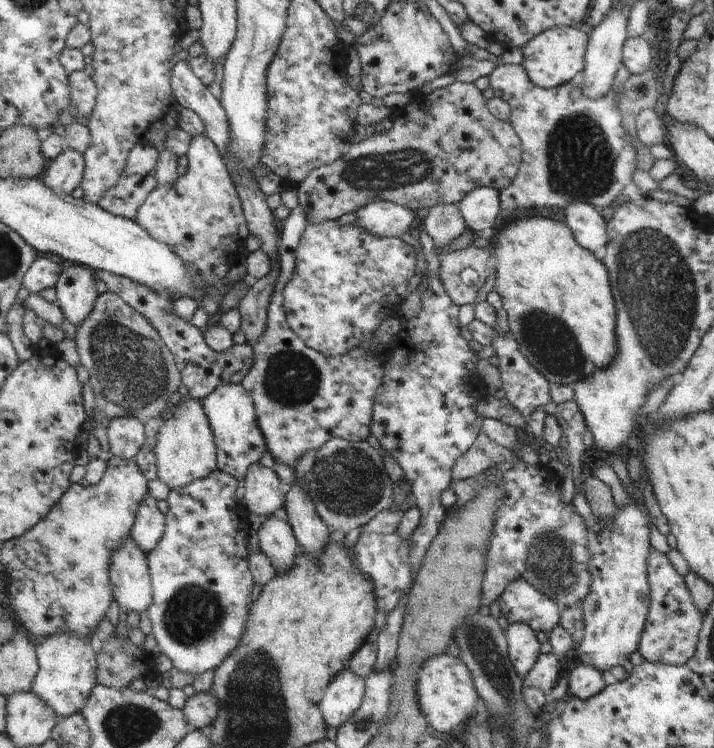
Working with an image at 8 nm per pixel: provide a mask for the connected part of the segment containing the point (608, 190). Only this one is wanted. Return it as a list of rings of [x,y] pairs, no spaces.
[[[523,65],[496,66],[495,70],[489,76],[489,82],[491,88],[495,88],[497,85],[502,87],[502,98],[505,99],[512,108],[512,115],[510,116],[509,123],[516,129],[516,134],[519,134],[522,144],[524,145],[524,160],[519,176],[517,176],[516,180],[513,180],[513,183],[509,184],[505,190],[500,192],[501,210],[505,211],[509,220],[517,220],[514,216],[517,210],[526,211],[533,210],[533,208],[537,208],[537,210],[539,210],[539,208],[558,208],[559,210],[565,210],[567,204],[571,204],[571,202],[584,202],[585,204],[589,204],[589,206],[593,206],[593,208],[600,210],[609,206],[619,195],[621,195],[621,191],[625,186],[632,183],[632,175],[636,168],[636,150],[631,146],[631,140],[629,140],[627,132],[625,132],[623,126],[621,126],[621,115],[618,109],[616,109],[616,107],[618,108],[618,94],[616,95],[613,91],[613,86],[609,87],[609,90],[604,95],[593,97],[592,99],[586,97],[582,93],[582,90],[577,86],[576,80],[561,83],[560,86],[550,89],[542,89],[530,79],[528,72]]]

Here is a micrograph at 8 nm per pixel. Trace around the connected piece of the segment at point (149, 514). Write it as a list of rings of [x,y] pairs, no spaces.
[[[151,494],[139,507],[131,535],[140,544],[140,547],[149,554],[160,543],[165,527],[166,515],[157,508],[157,498]]]

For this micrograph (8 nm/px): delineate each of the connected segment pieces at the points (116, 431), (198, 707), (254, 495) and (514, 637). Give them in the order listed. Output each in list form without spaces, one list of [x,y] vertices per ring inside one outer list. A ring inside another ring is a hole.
[[[134,416],[114,418],[107,428],[110,452],[122,459],[135,458],[146,445],[145,426]]]
[[[201,691],[187,698],[183,709],[194,730],[208,731],[220,715],[220,700],[213,691]]]
[[[255,463],[249,468],[243,484],[245,492],[242,502],[251,513],[267,517],[283,514],[287,488],[275,471]]]
[[[522,622],[510,623],[505,631],[511,660],[517,672],[525,678],[539,658],[537,633],[529,624]]]

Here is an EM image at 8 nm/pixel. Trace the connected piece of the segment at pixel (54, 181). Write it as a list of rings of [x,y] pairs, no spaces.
[[[66,148],[49,165],[44,175],[44,183],[53,190],[62,190],[67,194],[75,192],[82,183],[86,169],[86,158],[79,151]]]

